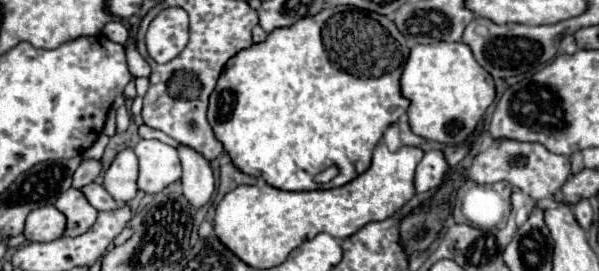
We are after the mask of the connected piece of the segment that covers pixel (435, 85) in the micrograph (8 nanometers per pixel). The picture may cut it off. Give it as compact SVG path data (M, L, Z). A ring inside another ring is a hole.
M464 42L416 44L410 48L400 78L400 92L410 100L410 130L440 144L464 144L476 130L486 108L496 98L492 76L480 68Z

